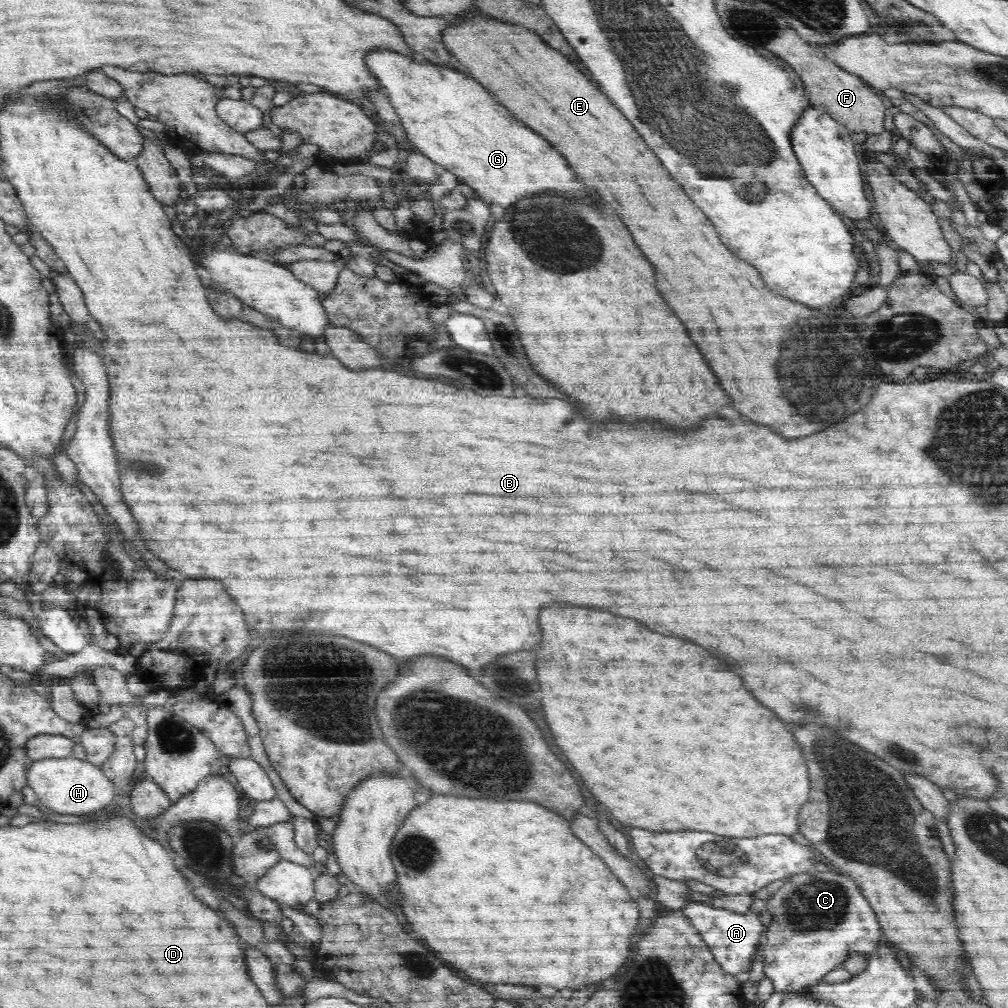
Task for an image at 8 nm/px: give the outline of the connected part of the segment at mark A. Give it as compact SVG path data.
M688 902L681 910L690 919L693 927L704 939L706 947L726 972L733 976L748 974L754 964L754 956L758 952L758 947L764 940L762 937L764 924L756 912L752 912L752 910L734 912L699 902Z

